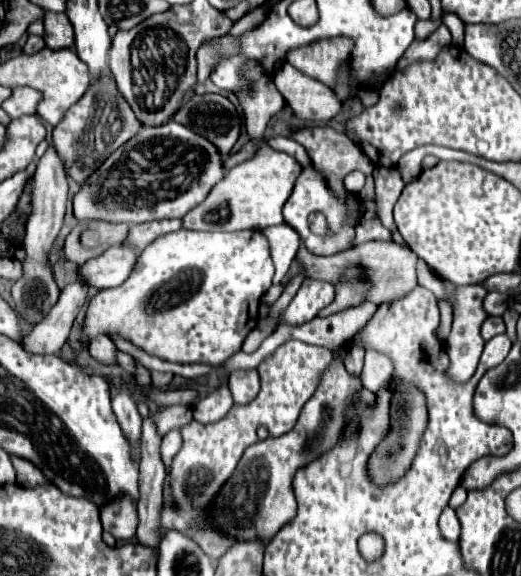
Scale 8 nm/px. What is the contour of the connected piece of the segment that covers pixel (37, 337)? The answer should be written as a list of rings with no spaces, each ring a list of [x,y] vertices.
[[[81,281],[67,285],[61,291],[61,297],[57,305],[51,309],[51,313],[25,335],[25,343],[23,343],[25,351],[33,355],[45,355],[45,353],[57,355],[69,337],[71,325],[79,309],[87,299],[87,289],[89,285]]]

